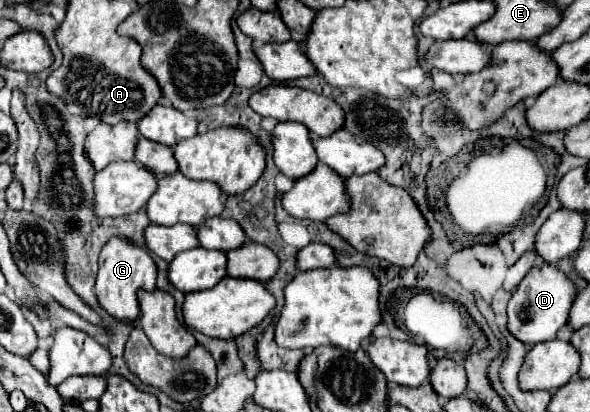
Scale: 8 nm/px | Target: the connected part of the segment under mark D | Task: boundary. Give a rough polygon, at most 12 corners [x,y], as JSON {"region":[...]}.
{"region":[[544,264],[508,302],[522,344],[554,340],[568,322],[574,284]]}

